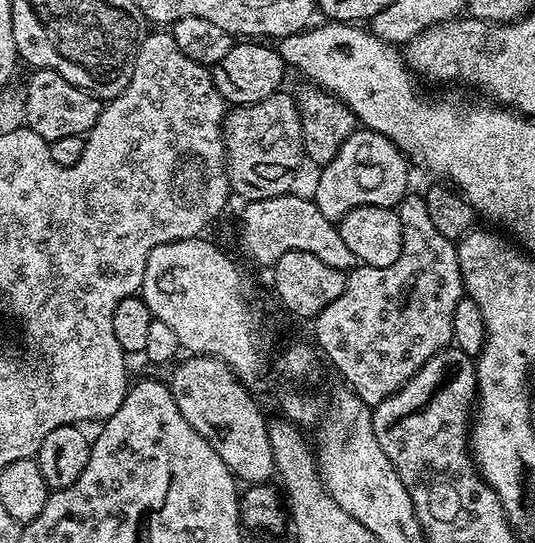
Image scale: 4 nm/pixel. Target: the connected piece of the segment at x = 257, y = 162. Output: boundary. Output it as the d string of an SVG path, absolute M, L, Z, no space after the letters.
M281 90L279 92L275 92L274 94L270 94L270 98L266 98L262 102L254 102L253 104L241 104L239 106L233 107L231 109L231 111L229 111L227 113L227 115L225 115L224 127L223 127L223 129L224 129L224 162L225 162L225 164L228 165L228 187L229 187L229 189L231 189L231 191L233 193L235 193L235 195L236 195L236 192L237 192L238 195L244 196L243 199L245 201L265 200L266 198L274 198L275 196L287 196L287 195L289 195L289 193L291 193L293 191L292 183L294 183L295 180L296 180L296 171L299 170L300 163L302 163L302 162L305 163L306 157L305 157L305 154L304 154L304 143L302 142L302 124L300 122L300 111L298 111L298 109L296 109L295 99L293 99L293 97L291 95L288 97L286 92L287 91Z

